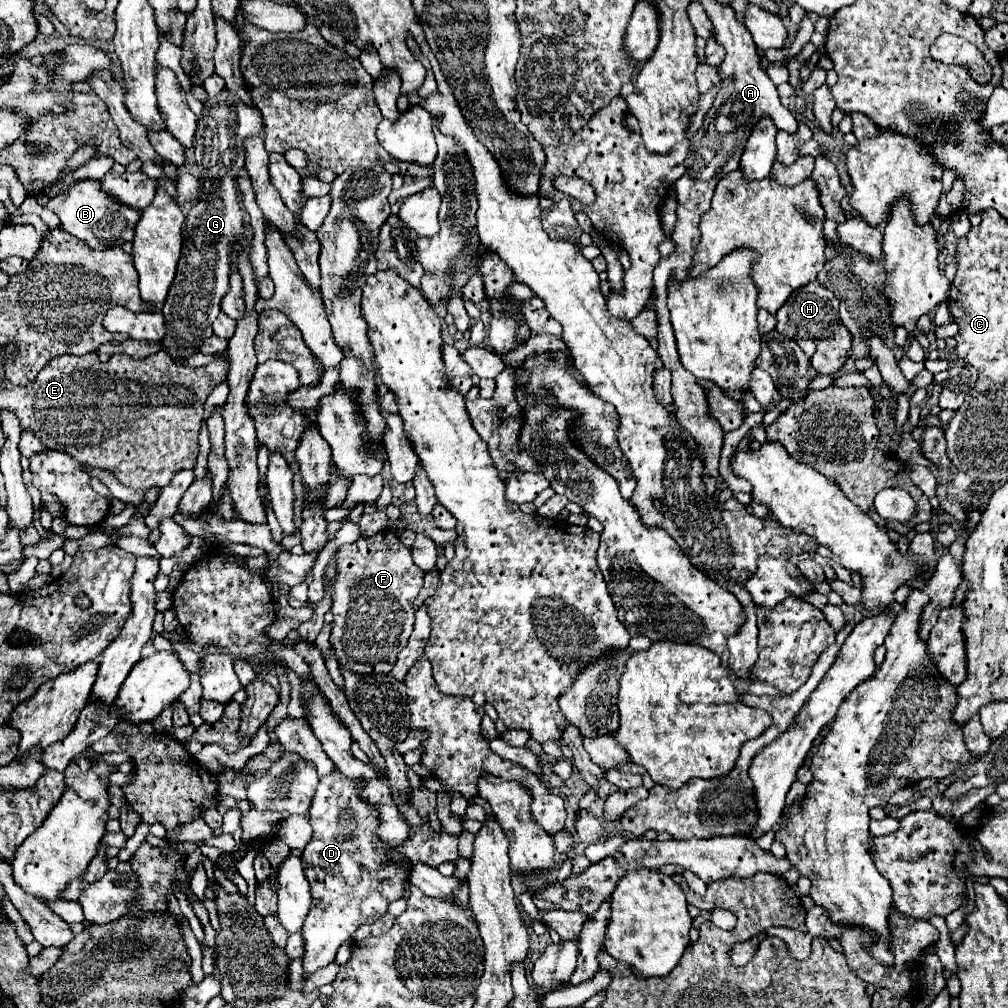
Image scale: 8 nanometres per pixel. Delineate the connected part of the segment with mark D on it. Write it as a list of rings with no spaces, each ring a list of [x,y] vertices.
[[[334,772],[320,780],[316,796],[312,798],[310,806],[310,824],[314,828],[312,840],[304,848],[302,864],[304,872],[308,876],[308,882],[312,886],[312,908],[310,914],[304,920],[302,928],[302,940],[304,940],[304,978],[314,974],[318,968],[328,966],[334,962],[338,948],[350,940],[350,936],[358,930],[362,924],[372,924],[378,918],[382,918],[388,910],[388,906],[398,900],[408,886],[408,864],[388,864],[388,858],[384,856],[384,850],[388,844],[376,840],[376,812],[356,796],[356,784],[352,780],[344,780],[340,772]]]

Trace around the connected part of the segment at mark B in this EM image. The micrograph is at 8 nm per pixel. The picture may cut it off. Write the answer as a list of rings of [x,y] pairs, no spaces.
[[[96,180],[76,182],[68,190],[68,194],[50,198],[44,208],[58,214],[64,232],[86,242],[94,250],[114,248],[114,246],[122,246],[124,242],[130,242],[134,238],[136,220],[140,216],[140,212],[132,212],[130,208],[124,208],[122,204],[108,200],[104,196],[104,192],[100,192],[100,182],[96,182]]]

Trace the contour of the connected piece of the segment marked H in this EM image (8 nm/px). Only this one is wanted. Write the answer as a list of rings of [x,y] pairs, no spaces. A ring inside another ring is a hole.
[[[818,282],[806,284],[804,288],[798,288],[792,292],[792,296],[786,300],[786,304],[776,312],[776,330],[780,330],[784,336],[792,338],[810,338],[816,344],[816,354],[812,366],[820,374],[832,374],[836,372],[848,356],[848,350],[852,346],[852,334],[842,324],[838,312],[838,298],[830,298],[830,290],[822,288]]]

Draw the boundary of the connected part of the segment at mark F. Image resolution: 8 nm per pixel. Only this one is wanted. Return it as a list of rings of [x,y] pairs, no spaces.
[[[378,532],[370,538],[358,538],[354,544],[344,544],[338,552],[338,576],[332,582],[334,596],[332,596],[332,612],[334,612],[334,626],[330,634],[330,644],[334,654],[338,656],[340,666],[348,668],[354,674],[388,674],[400,648],[408,642],[414,624],[414,610],[412,600],[418,596],[424,580],[424,572],[412,564],[412,554],[406,546],[400,544],[396,534]]]

